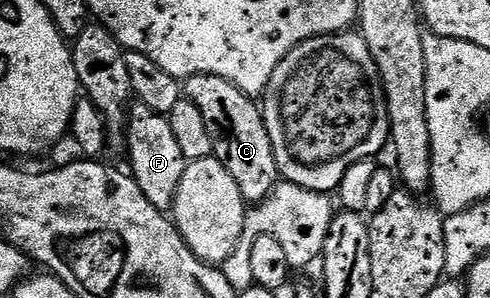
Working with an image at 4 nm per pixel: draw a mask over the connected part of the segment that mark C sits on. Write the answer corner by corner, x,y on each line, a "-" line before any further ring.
208,74
186,79
185,94
200,109
212,138
214,157
219,159
229,176
237,180
244,203
265,201
281,175
275,159
276,143
271,142
262,112
251,103
254,102
252,95
242,94
232,82

